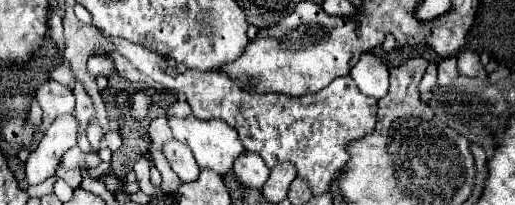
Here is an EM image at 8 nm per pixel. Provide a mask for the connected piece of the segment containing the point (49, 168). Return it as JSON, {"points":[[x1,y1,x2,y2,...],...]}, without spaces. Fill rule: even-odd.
{"points":[[64,114,56,118,46,134,42,136,36,150,30,152,26,162,28,184,40,184,56,172,60,158,66,150,78,144,78,118,74,114]]}

